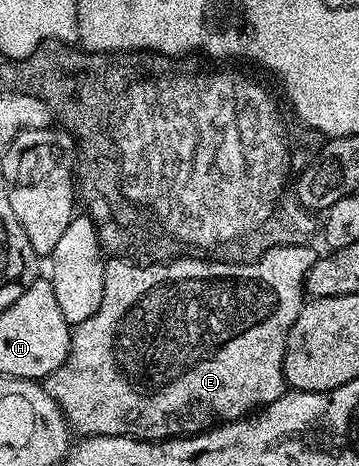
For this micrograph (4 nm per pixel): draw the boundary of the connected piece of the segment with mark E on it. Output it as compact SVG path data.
M283 244L277 248L269 248L263 256L256 260L251 260L244 264L227 264L221 260L213 258L179 258L169 262L159 262L157 264L146 264L143 266L138 262L110 262L107 263L104 270L104 298L100 302L100 306L96 310L96 314L92 314L92 318L84 318L84 322L73 325L70 333L70 349L68 350L68 358L56 370L52 370L52 374L47 376L44 381L46 393L58 403L58 409L65 416L67 424L75 433L87 436L130 436L134 440L168 440L179 436L189 436L207 431L217 425L225 424L232 420L241 420L247 414L253 413L255 410L261 410L266 405L276 402L276 398L280 398L282 393L287 391L288 385L286 375L282 369L284 362L284 350L286 349L286 339L288 338L288 330L292 326L292 322L296 322L296 318L300 314L304 303L304 286L305 278L312 268L316 259L316 252L310 249L306 244Z

